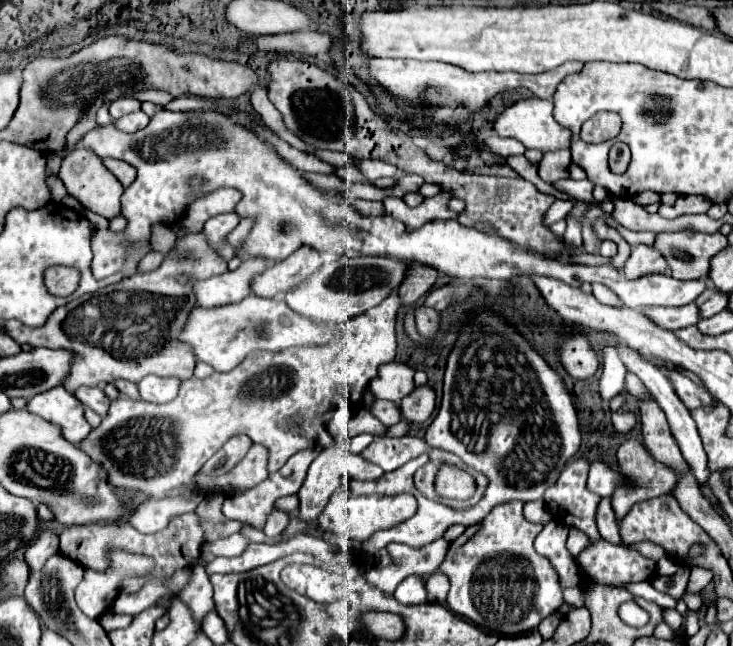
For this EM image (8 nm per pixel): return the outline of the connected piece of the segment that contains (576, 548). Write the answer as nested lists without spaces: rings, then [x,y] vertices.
[[[571,528],[566,542],[567,549],[573,557],[579,556],[579,554],[589,546],[589,538],[577,530],[577,528]]]

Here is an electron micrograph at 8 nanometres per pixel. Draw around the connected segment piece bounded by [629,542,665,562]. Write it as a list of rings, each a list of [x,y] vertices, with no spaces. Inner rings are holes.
[[[639,542],[639,544],[630,545],[629,548],[637,549],[637,552],[641,552],[645,558],[657,562],[659,558],[665,556],[665,550],[653,542]]]

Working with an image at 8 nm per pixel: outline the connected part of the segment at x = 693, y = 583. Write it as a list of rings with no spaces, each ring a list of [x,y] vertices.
[[[693,568],[687,592],[693,592],[693,594],[701,592],[711,582],[711,578],[713,578],[713,574],[709,570],[705,570],[705,568]]]

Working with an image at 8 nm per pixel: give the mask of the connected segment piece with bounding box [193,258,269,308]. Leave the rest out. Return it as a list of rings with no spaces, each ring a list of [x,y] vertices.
[[[255,258],[243,262],[235,272],[225,272],[207,280],[193,282],[193,290],[199,306],[213,308],[213,306],[225,306],[245,300],[249,294],[253,294],[251,290],[253,278],[261,274],[261,270],[265,270],[267,266],[269,266],[267,262]]]

